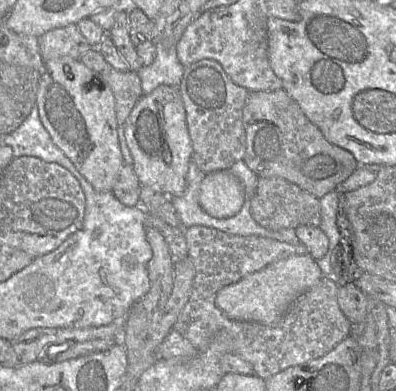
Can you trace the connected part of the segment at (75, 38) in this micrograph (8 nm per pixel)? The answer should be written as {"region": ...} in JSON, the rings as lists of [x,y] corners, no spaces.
{"region":[[[76,24],[44,33],[38,38],[38,46],[44,62],[63,56],[80,59],[84,53],[93,48],[80,33]]]}

